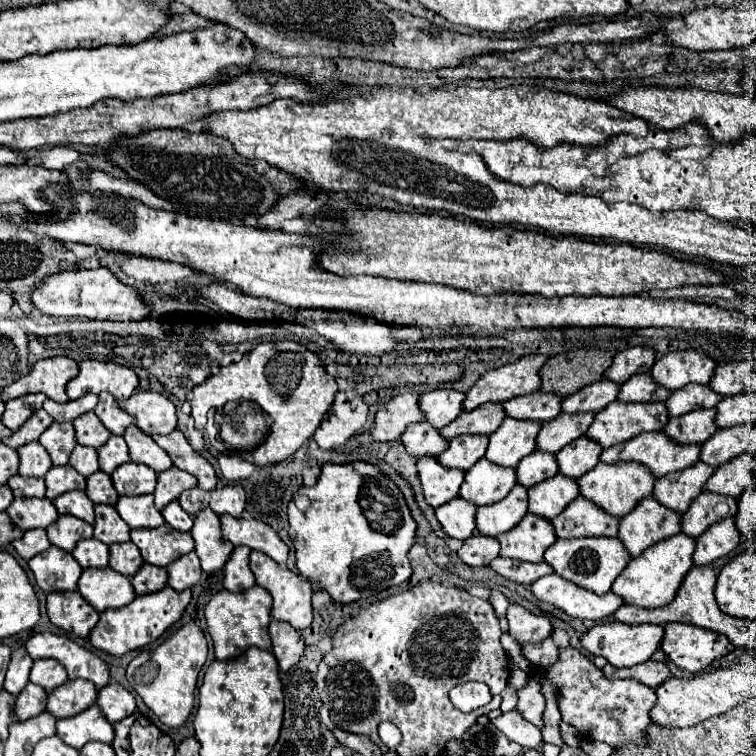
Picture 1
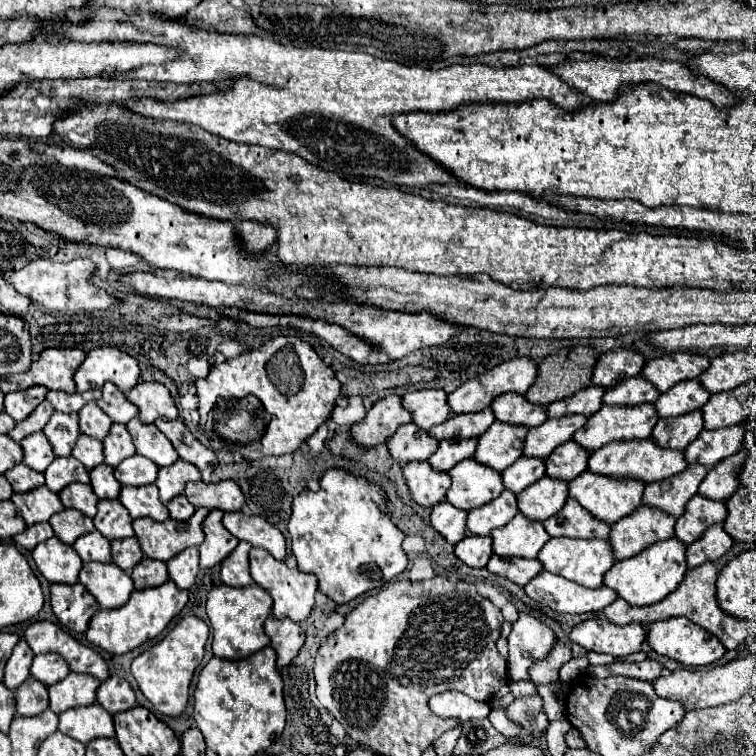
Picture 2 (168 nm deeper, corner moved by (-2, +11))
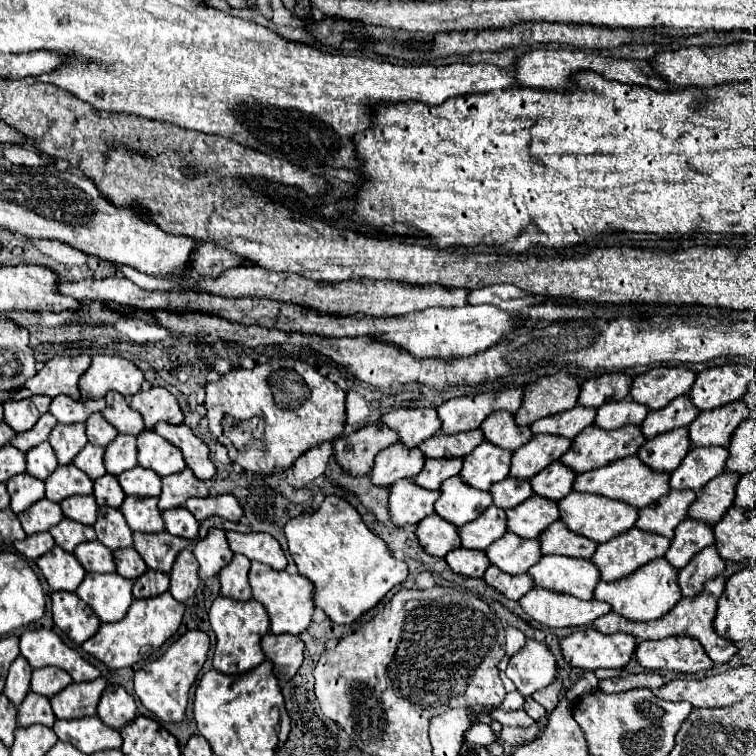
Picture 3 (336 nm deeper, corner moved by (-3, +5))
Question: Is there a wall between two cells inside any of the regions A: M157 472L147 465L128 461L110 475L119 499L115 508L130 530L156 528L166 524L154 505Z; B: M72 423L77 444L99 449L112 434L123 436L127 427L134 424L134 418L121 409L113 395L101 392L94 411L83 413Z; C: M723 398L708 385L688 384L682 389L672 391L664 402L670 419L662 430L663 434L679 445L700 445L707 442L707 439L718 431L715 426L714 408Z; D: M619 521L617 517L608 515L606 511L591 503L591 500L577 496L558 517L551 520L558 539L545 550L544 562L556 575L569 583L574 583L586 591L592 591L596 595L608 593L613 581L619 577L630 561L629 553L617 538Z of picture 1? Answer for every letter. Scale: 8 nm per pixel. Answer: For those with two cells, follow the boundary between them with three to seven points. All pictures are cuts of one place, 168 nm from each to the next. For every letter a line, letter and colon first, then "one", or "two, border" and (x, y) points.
A: two, border (151, 494), (135, 495), (119, 496)
B: two, border (94, 411), (100, 422), (112, 433)
C: two, border (713, 408), (696, 408), (679, 416), (669, 417)
D: two, border (616, 537), (587, 537), (558, 538)

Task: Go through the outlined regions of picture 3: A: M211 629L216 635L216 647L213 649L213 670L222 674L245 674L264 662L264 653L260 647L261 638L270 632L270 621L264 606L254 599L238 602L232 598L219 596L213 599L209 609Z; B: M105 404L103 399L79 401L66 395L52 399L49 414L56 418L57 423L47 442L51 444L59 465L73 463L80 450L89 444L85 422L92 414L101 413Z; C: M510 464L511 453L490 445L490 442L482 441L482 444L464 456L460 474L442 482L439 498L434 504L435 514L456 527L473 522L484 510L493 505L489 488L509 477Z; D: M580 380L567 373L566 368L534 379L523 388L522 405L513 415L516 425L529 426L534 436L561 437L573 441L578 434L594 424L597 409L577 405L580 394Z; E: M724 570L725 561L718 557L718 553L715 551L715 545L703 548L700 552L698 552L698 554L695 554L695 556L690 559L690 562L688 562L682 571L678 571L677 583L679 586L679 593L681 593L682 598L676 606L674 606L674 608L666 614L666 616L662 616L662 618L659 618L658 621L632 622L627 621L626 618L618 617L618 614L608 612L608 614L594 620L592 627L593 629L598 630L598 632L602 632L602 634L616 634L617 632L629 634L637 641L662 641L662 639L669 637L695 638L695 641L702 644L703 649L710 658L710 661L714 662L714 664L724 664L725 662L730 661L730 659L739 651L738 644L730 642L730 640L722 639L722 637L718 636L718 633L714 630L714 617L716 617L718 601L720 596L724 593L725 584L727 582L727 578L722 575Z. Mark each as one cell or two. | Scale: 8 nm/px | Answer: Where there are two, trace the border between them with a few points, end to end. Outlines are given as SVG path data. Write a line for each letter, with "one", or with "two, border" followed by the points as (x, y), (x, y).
A: one
B: two, border (57, 423), (71, 424), (84, 423)
C: two, border (457, 476), (474, 488), (488, 491)
D: two, border (577, 405), (537, 419), (530, 426)
E: two, border (721, 575), (710, 579), (699, 593), (691, 597), (682, 598)

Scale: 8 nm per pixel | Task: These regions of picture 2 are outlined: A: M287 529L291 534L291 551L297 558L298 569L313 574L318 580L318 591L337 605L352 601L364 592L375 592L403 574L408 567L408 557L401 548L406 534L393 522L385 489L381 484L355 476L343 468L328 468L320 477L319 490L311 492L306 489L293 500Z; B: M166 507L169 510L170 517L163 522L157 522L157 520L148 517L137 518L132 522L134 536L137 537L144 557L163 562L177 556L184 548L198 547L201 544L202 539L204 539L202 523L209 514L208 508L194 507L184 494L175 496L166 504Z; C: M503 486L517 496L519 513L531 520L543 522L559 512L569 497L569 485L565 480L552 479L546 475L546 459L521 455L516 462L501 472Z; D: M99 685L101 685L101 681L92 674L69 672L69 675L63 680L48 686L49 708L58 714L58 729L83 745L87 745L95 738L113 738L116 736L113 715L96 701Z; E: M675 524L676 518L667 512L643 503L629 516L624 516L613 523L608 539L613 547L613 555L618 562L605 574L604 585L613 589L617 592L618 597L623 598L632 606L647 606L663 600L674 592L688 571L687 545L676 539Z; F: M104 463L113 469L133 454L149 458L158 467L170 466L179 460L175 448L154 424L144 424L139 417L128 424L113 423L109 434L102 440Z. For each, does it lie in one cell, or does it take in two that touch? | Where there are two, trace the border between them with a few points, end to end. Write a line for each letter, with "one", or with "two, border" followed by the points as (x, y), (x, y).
A: one
B: two, border (196, 507), (192, 514), (183, 521), (170, 517)
C: two, border (546, 475), (530, 484), (515, 494)
D: two, border (95, 700), (89, 705), (70, 707), (58, 715)
E: two, border (674, 537), (650, 543), (636, 554), (617, 560)
F: two, border (126, 425), (131, 439), (136, 452)

